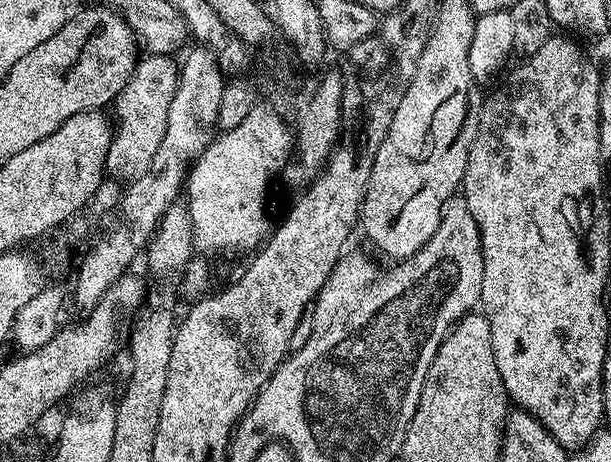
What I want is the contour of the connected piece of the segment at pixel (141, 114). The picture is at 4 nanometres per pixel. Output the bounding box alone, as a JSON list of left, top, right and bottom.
[105,54,179,181]

